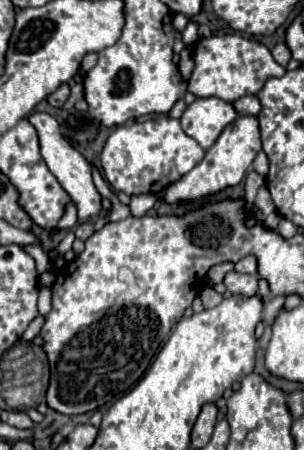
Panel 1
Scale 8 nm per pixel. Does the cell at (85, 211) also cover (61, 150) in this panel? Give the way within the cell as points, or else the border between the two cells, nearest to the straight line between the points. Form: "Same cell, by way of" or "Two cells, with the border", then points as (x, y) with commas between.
Same cell, by way of (70, 181)

